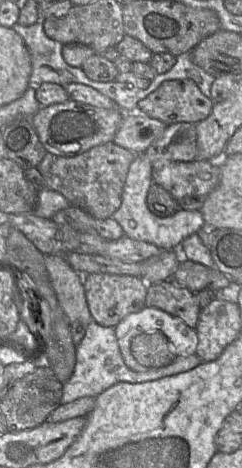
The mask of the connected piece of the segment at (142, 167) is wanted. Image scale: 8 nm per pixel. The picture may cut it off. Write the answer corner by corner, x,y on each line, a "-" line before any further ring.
136,154
129,167
125,181
121,206
112,215
124,231
124,236
152,243
163,250
177,250
183,240
197,233
205,225
200,211
180,209
173,215
160,217
153,214
147,206
147,194
153,184
153,166
145,154

